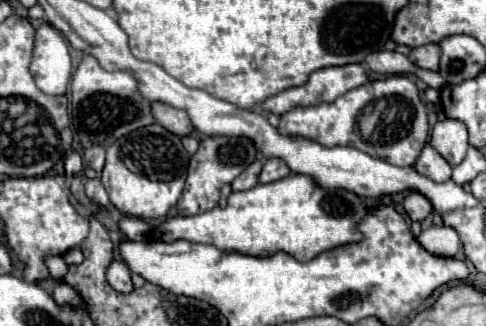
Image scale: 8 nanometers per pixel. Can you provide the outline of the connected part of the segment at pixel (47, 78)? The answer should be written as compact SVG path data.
M43 23L35 31L33 61L29 65L37 87L47 95L63 95L71 79L71 69L69 45L65 37L49 23Z

